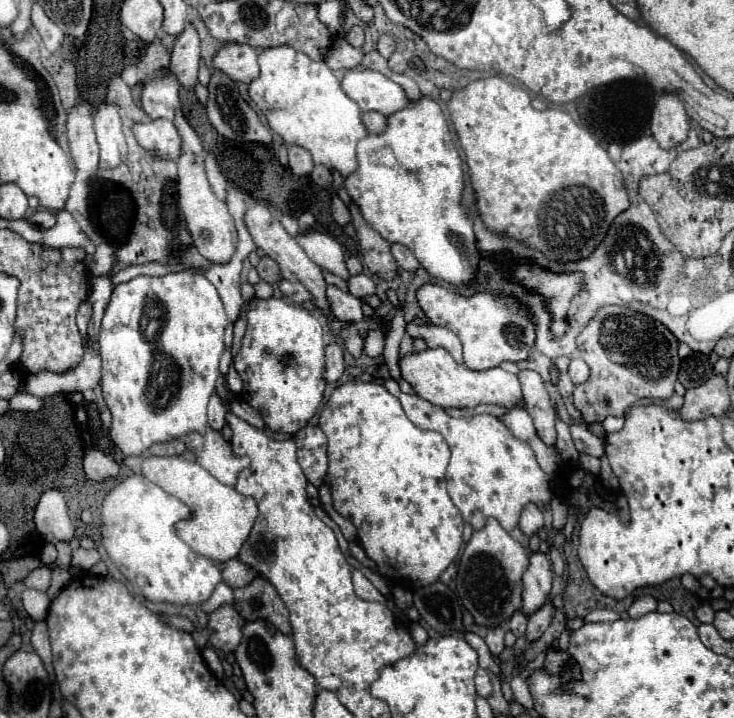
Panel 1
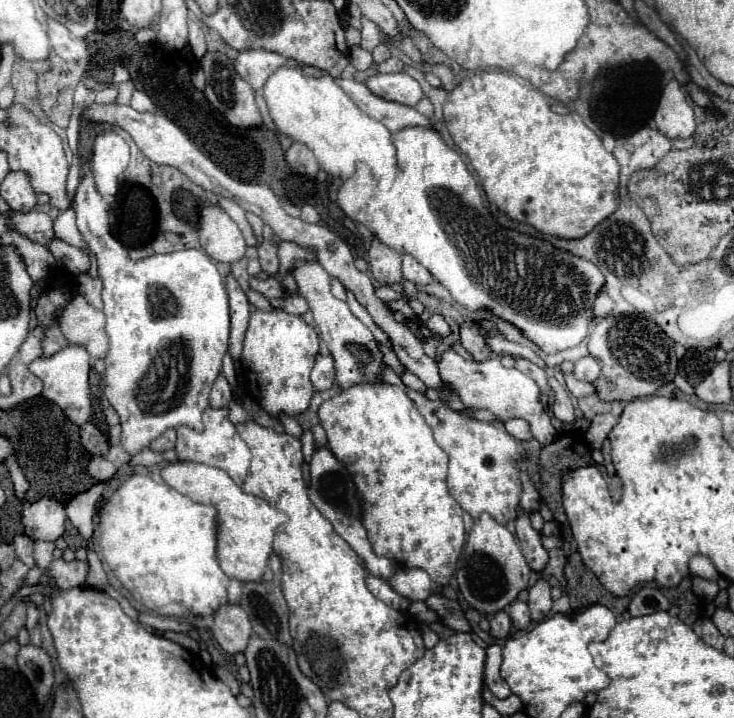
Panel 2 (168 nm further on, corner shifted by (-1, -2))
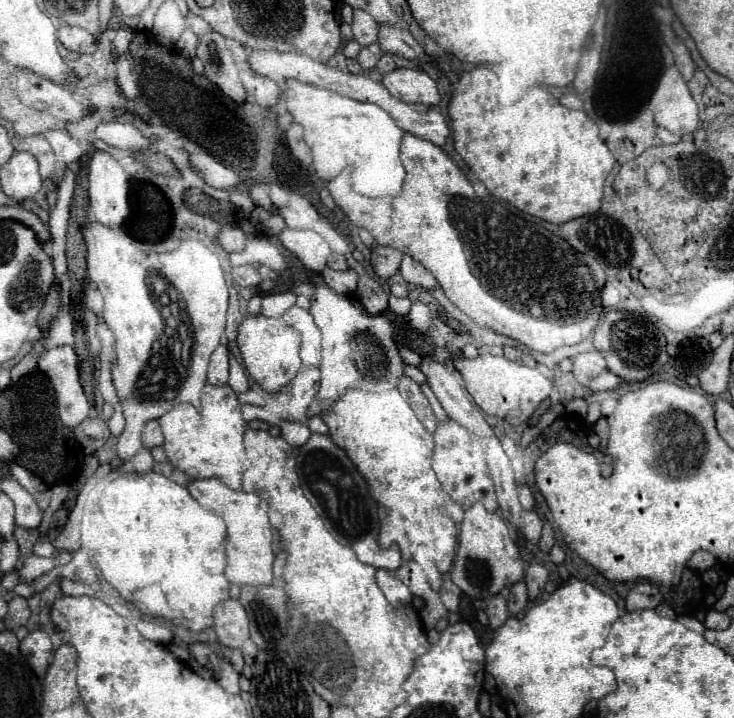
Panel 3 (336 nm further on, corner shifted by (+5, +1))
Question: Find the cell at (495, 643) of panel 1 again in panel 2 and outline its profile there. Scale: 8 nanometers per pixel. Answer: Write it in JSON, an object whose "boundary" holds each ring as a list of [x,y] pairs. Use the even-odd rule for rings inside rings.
{"boundary":[[[498,611],[492,619],[490,619],[490,635],[500,641],[500,639],[506,639],[508,633],[510,633],[510,627],[512,627],[512,621],[510,621],[510,615],[506,611]]]}

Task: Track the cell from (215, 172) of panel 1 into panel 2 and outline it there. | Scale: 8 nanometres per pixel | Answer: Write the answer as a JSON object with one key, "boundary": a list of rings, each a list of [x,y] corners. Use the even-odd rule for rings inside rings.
{"boundary":[[[220,197],[220,207],[222,207],[222,209],[236,221],[236,225],[242,229],[242,235],[244,235],[246,243],[248,243],[250,247],[256,247],[258,241],[256,241],[256,237],[254,237],[254,231],[252,231],[248,219],[246,219],[246,211],[244,211],[242,207],[238,207],[234,201],[226,199],[226,197]]]}

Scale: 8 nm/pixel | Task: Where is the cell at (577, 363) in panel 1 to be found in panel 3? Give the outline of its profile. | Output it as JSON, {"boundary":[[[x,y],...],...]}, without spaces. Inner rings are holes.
{"boundary":[[[586,352],[586,354],[578,354],[572,358],[572,364],[574,364],[574,378],[580,382],[580,384],[586,384],[588,380],[592,380],[594,376],[598,376],[600,372],[606,370],[606,362],[604,362],[604,356],[600,352]]]}

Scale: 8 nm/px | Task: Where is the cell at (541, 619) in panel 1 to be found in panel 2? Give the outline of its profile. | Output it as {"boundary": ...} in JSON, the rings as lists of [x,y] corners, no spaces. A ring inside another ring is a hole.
{"boundary":[[[538,579],[530,589],[528,589],[528,605],[532,611],[532,621],[540,621],[550,613],[552,607],[552,597],[550,597],[550,585],[544,579]]]}

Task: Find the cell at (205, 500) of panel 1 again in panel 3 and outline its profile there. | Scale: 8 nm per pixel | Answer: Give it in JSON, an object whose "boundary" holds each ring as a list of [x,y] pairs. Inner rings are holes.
{"boundary":[[[194,478],[186,484],[188,494],[200,502],[200,506],[214,510],[228,528],[226,534],[226,578],[232,584],[270,584],[272,582],[272,528],[268,524],[268,502],[258,494],[246,494],[242,490],[232,490],[220,478]]]}

